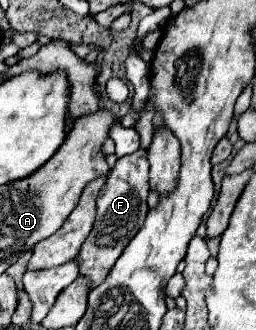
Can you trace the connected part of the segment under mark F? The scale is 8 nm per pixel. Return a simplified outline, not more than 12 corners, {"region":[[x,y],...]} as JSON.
{"region":[[146,149],[98,195],[80,275],[100,285],[148,213]]}

